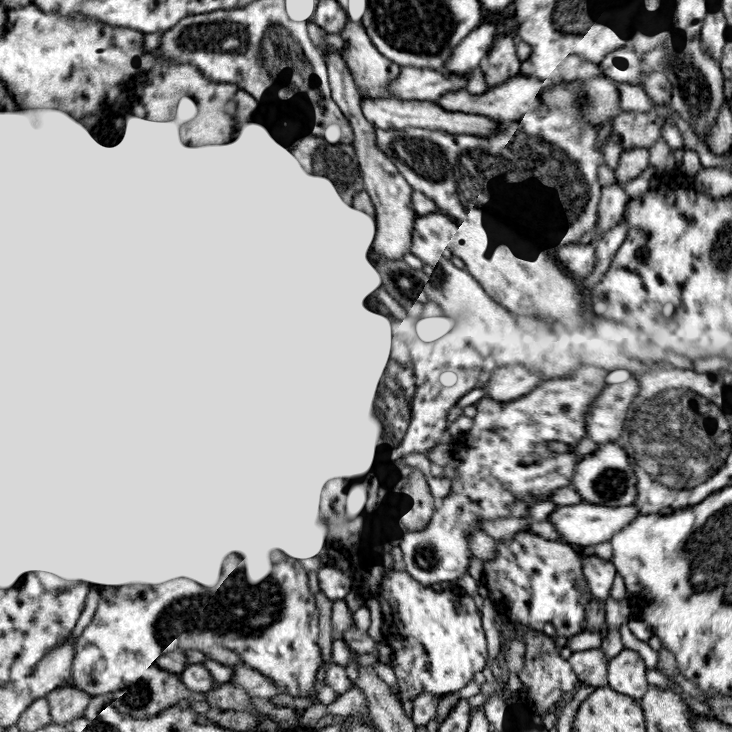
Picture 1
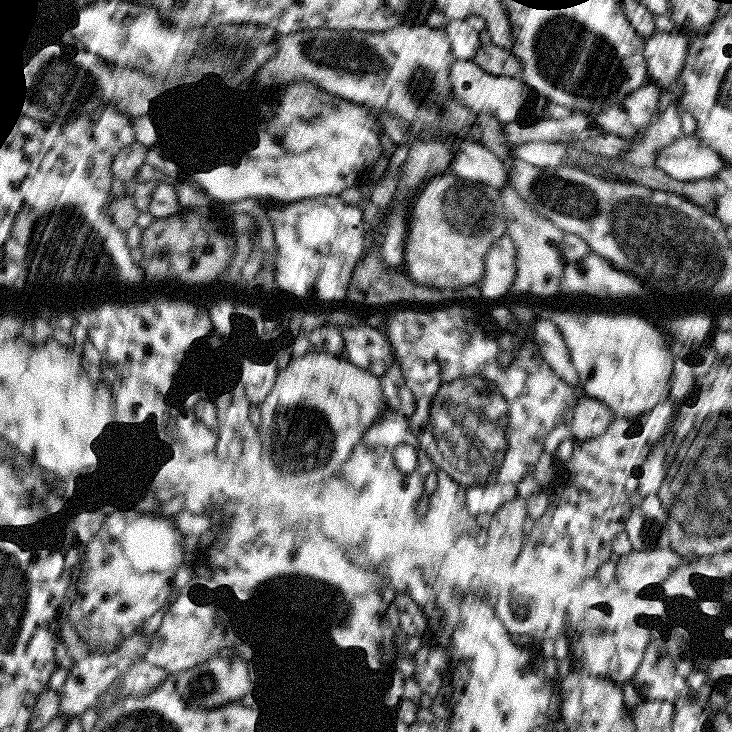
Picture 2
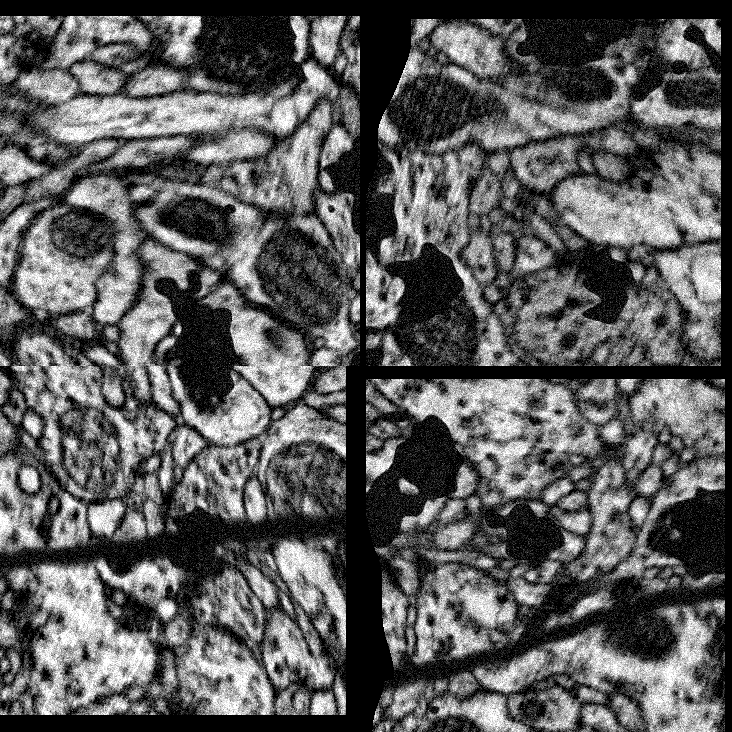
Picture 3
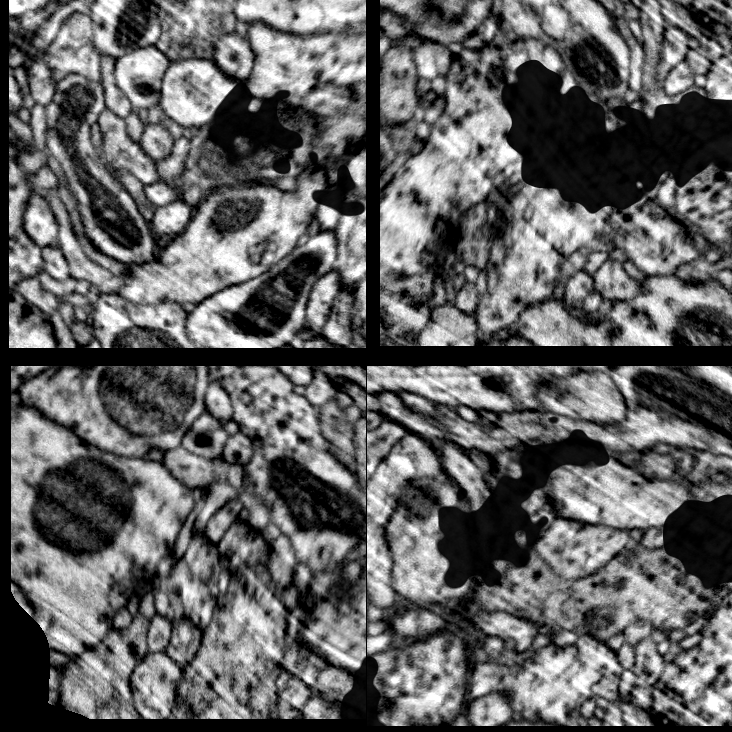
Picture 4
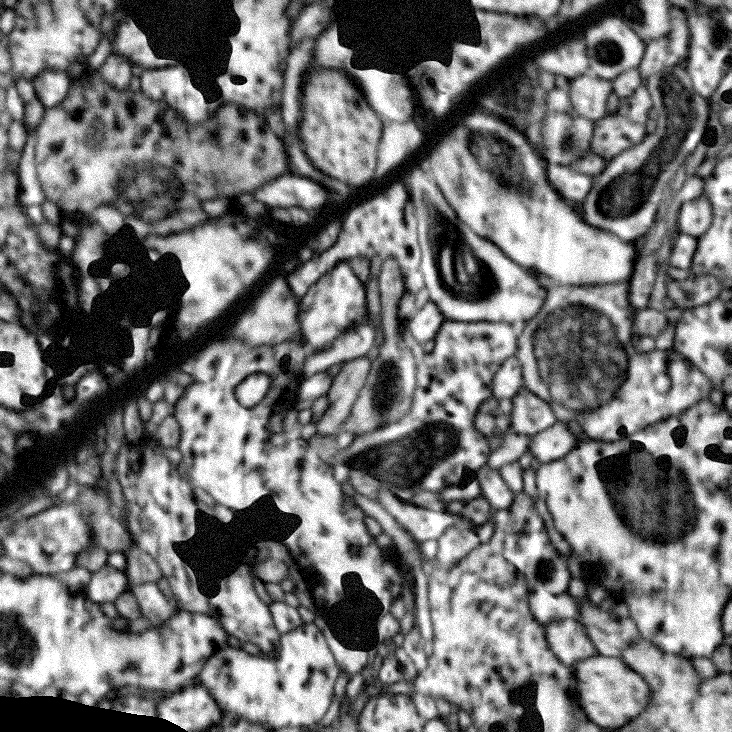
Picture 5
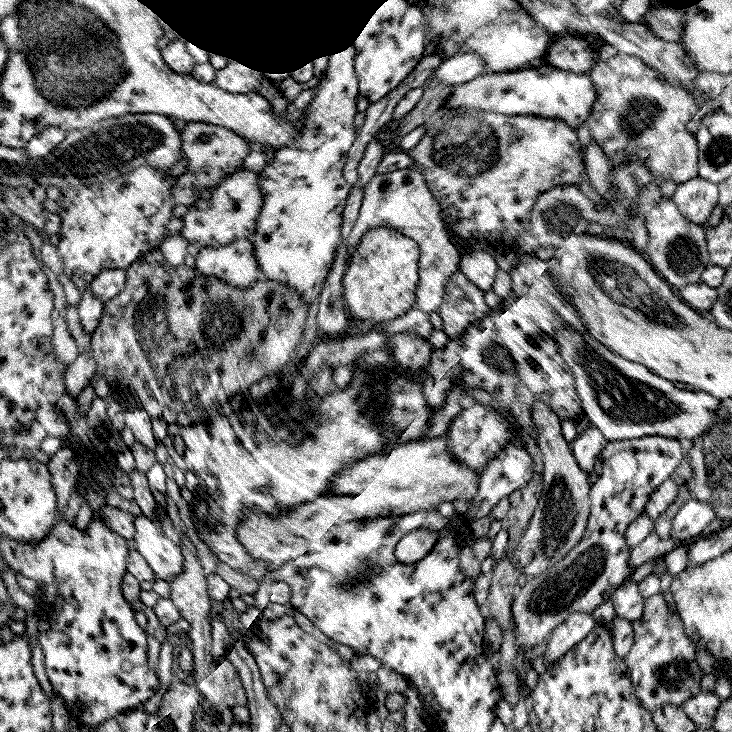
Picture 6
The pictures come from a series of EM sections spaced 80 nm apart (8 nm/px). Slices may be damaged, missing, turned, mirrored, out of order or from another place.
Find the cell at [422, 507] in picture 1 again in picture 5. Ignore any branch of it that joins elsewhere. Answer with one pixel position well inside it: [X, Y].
[345, 387]

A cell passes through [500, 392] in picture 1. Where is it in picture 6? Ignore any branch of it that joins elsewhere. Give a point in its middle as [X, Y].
[584, 450]

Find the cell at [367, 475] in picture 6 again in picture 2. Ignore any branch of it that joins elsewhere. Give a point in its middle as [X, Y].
[370, 351]

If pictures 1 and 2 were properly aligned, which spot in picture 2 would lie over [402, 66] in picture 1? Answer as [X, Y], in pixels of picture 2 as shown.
[567, 112]

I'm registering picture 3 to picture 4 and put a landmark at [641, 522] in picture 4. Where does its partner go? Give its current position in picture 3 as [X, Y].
[639, 232]

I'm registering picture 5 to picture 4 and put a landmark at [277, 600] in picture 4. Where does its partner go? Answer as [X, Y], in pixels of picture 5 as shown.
[452, 571]

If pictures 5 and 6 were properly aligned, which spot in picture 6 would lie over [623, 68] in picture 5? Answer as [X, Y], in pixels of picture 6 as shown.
[731, 164]

